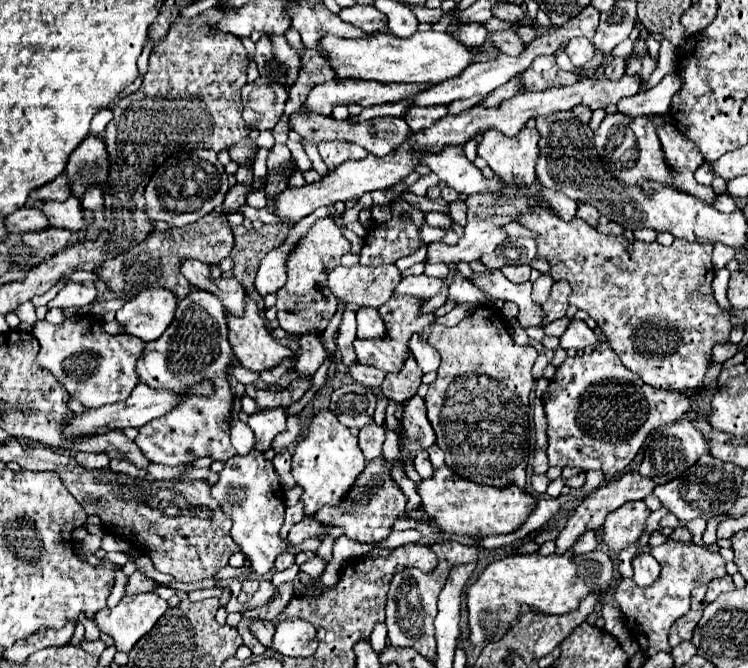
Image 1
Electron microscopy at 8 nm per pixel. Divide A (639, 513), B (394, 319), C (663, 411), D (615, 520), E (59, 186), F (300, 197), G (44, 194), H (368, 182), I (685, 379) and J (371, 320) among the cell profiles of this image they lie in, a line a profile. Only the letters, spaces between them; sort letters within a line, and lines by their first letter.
A D
B
C
E G
F H
I
J

